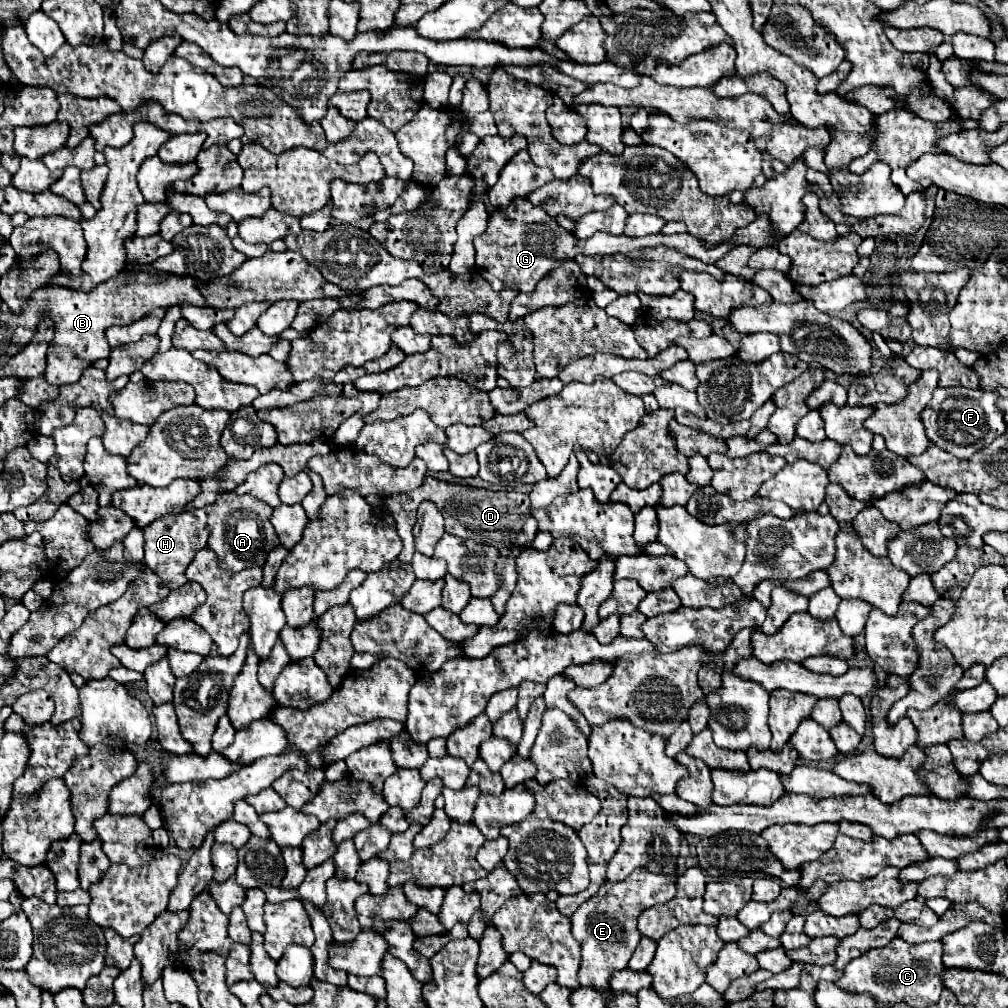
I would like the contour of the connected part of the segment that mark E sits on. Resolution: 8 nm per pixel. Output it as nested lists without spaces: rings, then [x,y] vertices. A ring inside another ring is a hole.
[[[639,868],[621,882],[605,880],[599,892],[577,908],[577,912],[571,916],[571,922],[573,936],[581,944],[581,968],[579,968],[581,986],[593,986],[601,990],[605,1000],[611,996],[609,978],[613,976],[613,972],[627,968],[641,940],[641,934],[637,932],[639,912],[643,912],[653,904],[669,902],[677,892],[675,882],[677,880],[669,880],[669,876],[645,872],[645,868]]]

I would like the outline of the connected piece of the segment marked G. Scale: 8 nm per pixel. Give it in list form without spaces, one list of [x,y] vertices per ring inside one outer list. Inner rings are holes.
[[[513,200],[505,208],[495,208],[489,214],[487,230],[473,240],[477,260],[475,268],[477,272],[493,286],[493,290],[519,290],[519,292],[533,292],[535,284],[541,280],[541,276],[547,276],[553,268],[561,266],[567,260],[573,260],[579,252],[583,254],[627,254],[637,248],[647,246],[669,246],[677,248],[679,252],[687,256],[695,256],[699,260],[705,260],[707,264],[715,264],[721,260],[721,256],[727,254],[729,244],[721,244],[719,248],[705,248],[701,240],[689,236],[689,234],[675,234],[675,236],[663,236],[653,234],[645,238],[629,238],[629,236],[611,236],[611,234],[597,234],[589,240],[577,240],[569,230],[555,224],[555,218],[551,218],[545,210],[533,206],[529,200]],[[595,244],[595,250],[591,248]],[[591,248],[591,250],[589,250]]]

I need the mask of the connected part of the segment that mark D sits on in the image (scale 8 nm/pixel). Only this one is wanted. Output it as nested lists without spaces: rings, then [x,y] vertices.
[[[427,476],[423,480],[423,486],[405,492],[405,494],[393,494],[383,500],[383,504],[391,510],[397,526],[397,534],[403,540],[403,552],[399,554],[401,562],[411,562],[411,558],[401,558],[403,554],[413,554],[413,524],[417,520],[417,508],[423,500],[429,500],[441,508],[441,514],[445,518],[445,530],[459,538],[473,538],[477,542],[485,542],[491,546],[497,546],[501,552],[517,550],[523,546],[529,546],[537,534],[537,520],[531,516],[529,510],[529,496],[519,492],[491,492],[491,490],[477,490],[461,484],[449,484],[437,478]]]

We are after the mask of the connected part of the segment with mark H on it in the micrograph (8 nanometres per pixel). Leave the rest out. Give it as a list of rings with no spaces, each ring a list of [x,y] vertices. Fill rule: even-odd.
[[[191,510],[175,516],[161,516],[145,530],[145,564],[155,572],[171,590],[187,584],[185,568],[191,564],[193,556],[207,546],[207,514],[205,510]]]

